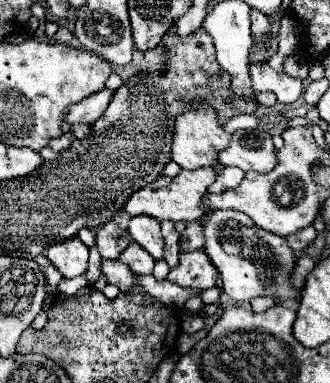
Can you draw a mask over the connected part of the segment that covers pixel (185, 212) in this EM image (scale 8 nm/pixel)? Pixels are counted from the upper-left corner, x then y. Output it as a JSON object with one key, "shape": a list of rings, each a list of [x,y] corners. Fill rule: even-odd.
{"shape":[[[204,166],[198,170],[180,170],[180,174],[174,178],[158,176],[152,184],[138,190],[138,192],[144,192],[142,196],[134,194],[126,200],[124,212],[128,212],[130,216],[148,214],[148,216],[154,216],[158,220],[172,220],[172,222],[200,220],[204,214],[202,212],[202,198],[208,192],[208,188],[214,184],[214,180],[216,180],[216,170],[210,166]]]}

